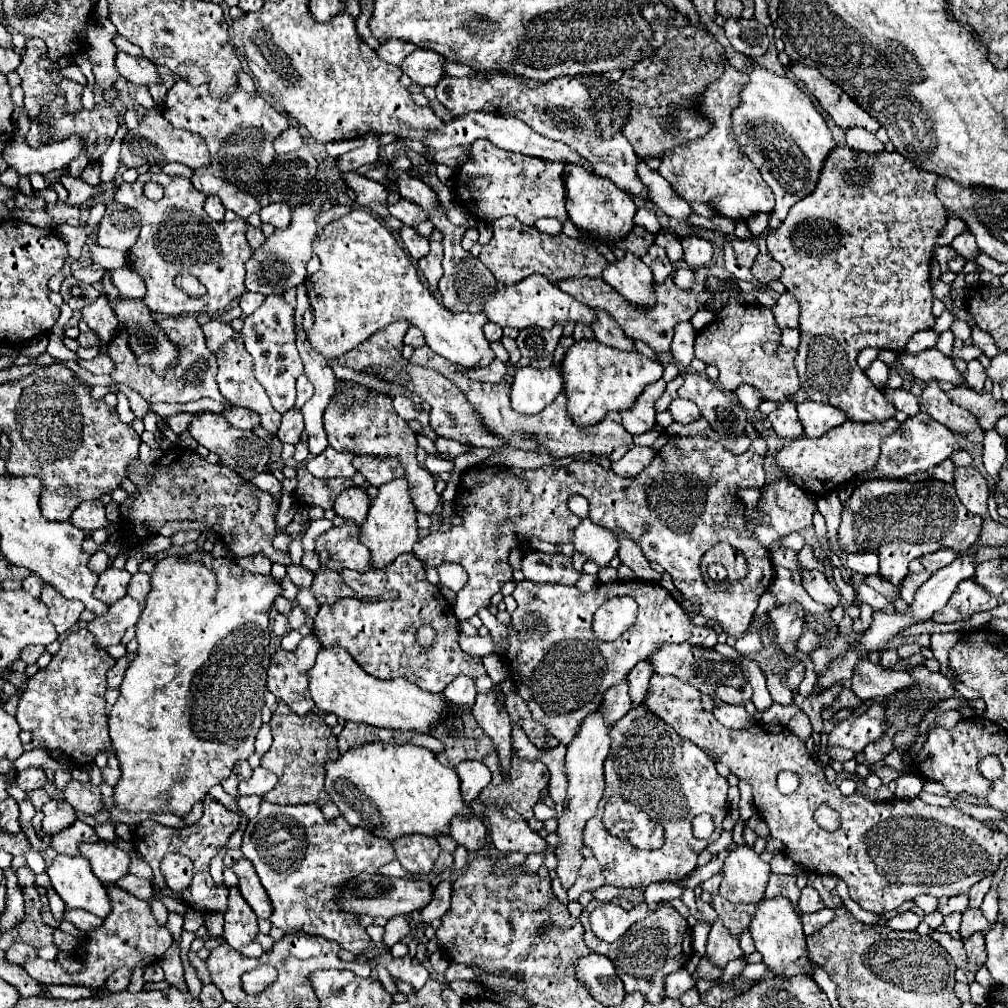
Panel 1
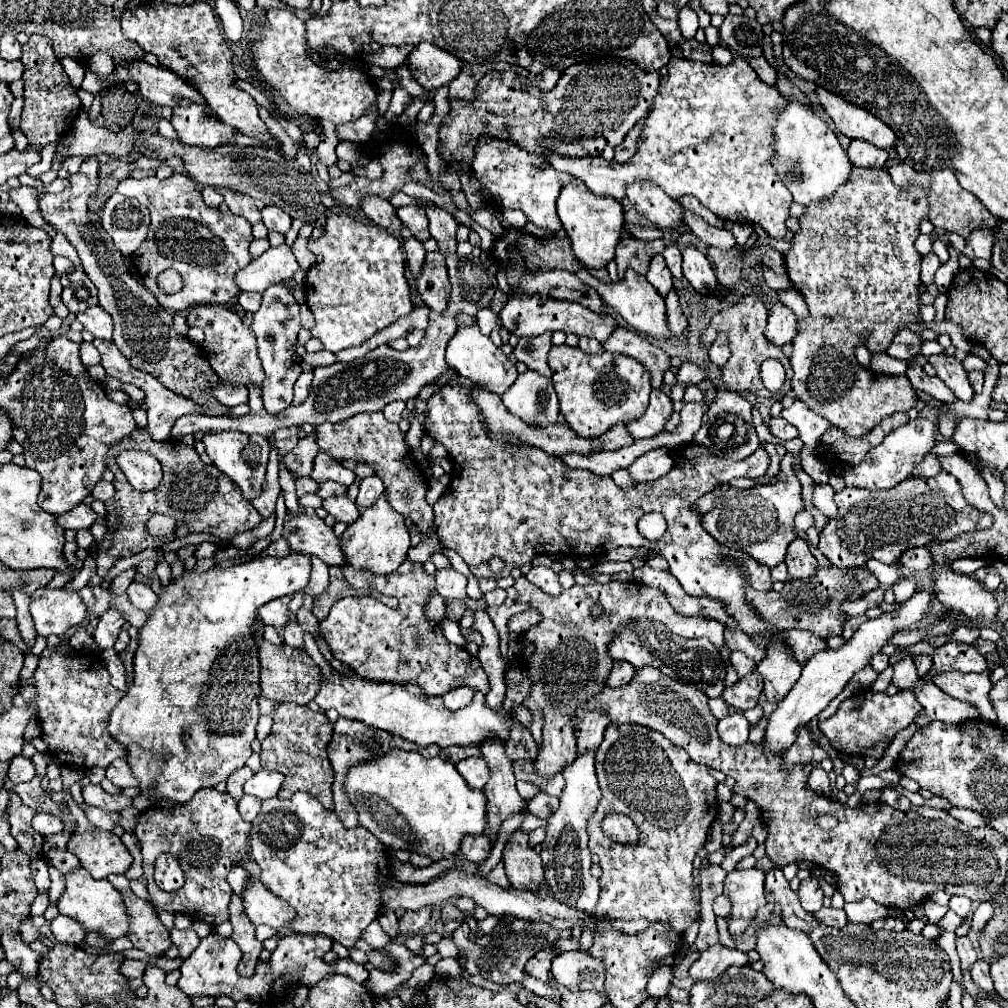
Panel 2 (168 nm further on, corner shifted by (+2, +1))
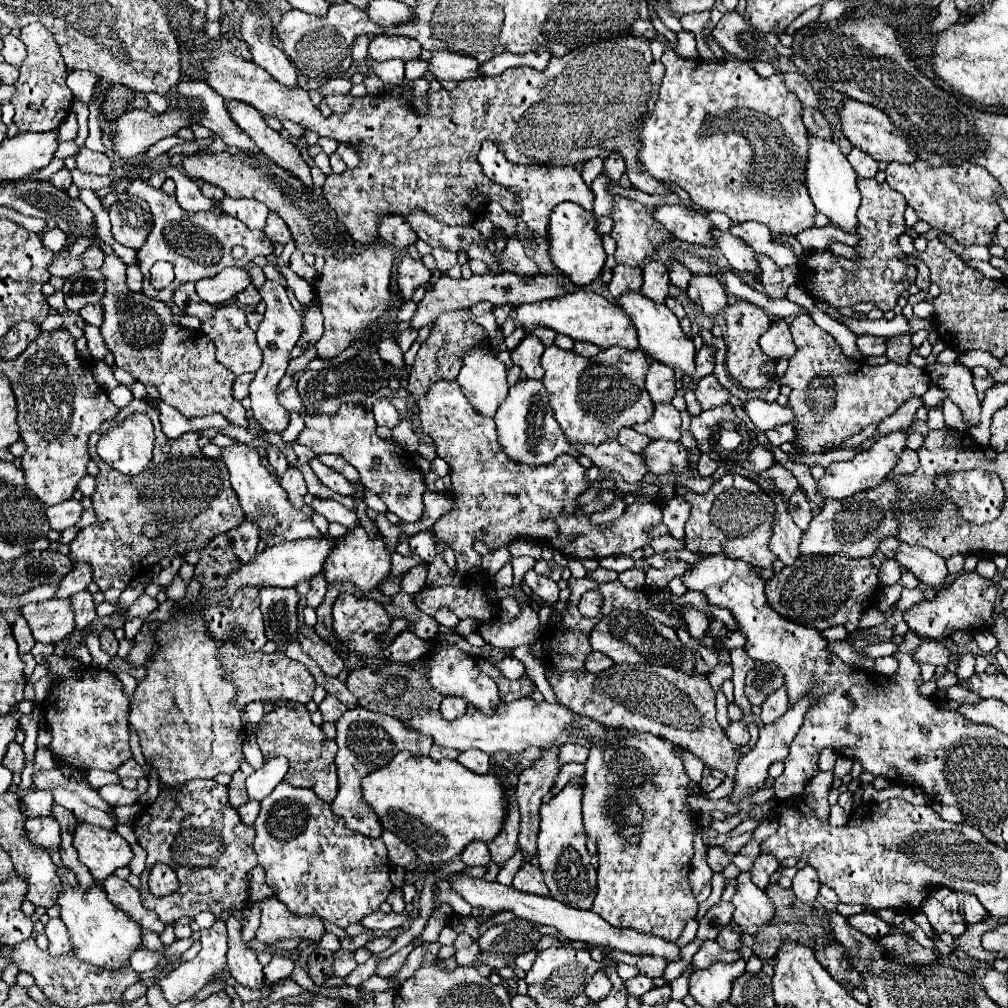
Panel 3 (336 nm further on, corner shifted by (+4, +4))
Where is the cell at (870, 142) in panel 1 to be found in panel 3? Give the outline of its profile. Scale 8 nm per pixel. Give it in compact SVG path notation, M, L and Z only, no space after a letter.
M852 148L848 160L860 178L874 178L874 174L878 172L878 162L860 148Z

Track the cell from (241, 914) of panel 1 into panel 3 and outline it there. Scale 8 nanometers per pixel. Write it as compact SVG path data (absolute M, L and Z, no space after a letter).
M230 916L226 920L228 926L228 942L230 942L230 950L228 950L228 968L230 968L230 976L248 988L260 988L264 974L262 974L262 964L258 962L256 952L242 940L242 930L240 930L240 922L236 916Z

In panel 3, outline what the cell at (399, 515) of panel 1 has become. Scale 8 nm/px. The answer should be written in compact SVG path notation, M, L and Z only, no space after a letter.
M356 526L352 530L348 530L346 536L336 540L336 546L332 548L332 552L328 554L326 562L324 562L324 576L326 580L332 582L344 582L350 580L354 582L362 592L368 592L372 588L378 586L378 582L390 572L390 564L392 564L392 550L388 548L386 540L382 538L382 534L378 532L376 538L370 538L370 534L364 530L364 526Z

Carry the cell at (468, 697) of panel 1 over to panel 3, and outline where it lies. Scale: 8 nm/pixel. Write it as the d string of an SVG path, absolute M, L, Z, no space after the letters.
M446 696L440 704L440 712L446 720L454 720L460 718L466 712L466 700L464 698L456 698L456 696Z

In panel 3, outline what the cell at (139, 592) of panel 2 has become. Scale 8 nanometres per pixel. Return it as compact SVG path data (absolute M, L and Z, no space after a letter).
M142 594L136 602L132 602L132 606L126 612L126 618L146 618L150 612L154 612L158 608L158 600L150 598L148 594Z

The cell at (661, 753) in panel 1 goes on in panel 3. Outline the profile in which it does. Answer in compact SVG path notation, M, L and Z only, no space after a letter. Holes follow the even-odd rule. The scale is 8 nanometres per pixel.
M608 728L606 732L614 736L614 742L608 746L592 746L590 756L584 764L584 828L588 836L596 838L598 848L598 892L592 910L616 928L632 928L642 934L658 936L666 942L674 942L684 930L686 922L696 918L698 912L698 902L688 882L690 860L694 856L692 842L696 832L694 812L688 804L690 778L686 774L684 760L678 754L678 748L668 740L650 732L630 732L622 728ZM612 796L632 798L640 804L644 820L638 824L642 830L638 844L630 844L628 838L620 834L622 828L616 826L616 818L608 814L608 802L612 800Z

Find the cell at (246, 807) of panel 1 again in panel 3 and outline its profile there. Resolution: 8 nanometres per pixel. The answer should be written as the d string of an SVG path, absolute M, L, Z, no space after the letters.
M250 800L250 802L246 802L246 804L242 804L242 806L238 808L238 814L240 814L240 818L242 818L244 824L252 826L254 820L256 820L256 816L258 816L258 810L260 810L260 802Z

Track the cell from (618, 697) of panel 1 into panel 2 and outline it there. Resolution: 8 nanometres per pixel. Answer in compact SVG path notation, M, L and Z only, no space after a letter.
M580 711L576 715L576 753L586 753L588 749L596 751L608 723L608 715L600 711Z

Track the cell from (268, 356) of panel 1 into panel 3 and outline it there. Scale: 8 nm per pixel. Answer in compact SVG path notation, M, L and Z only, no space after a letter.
M266 280L262 288L258 288L260 296L262 296L262 302L266 304L266 312L264 312L264 320L260 322L260 328L258 328L258 340L260 340L260 348L262 348L262 354L264 354L264 362L260 366L260 370L256 372L256 378L252 380L250 384L250 400L252 400L252 414L254 418L260 422L260 426L266 430L266 432L278 432L282 434L288 426L288 412L280 406L278 402L278 384L280 380L286 376L286 368L292 360L290 352L292 348L296 346L298 338L300 338L300 326L302 326L302 320L298 316L298 312L292 308L288 296L286 296L286 288L280 286L278 282L272 282L272 280Z

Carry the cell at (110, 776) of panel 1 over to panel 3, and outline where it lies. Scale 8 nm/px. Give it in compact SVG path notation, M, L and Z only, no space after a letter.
M130 758L130 760L126 760L118 770L116 770L116 774L120 776L120 778L142 778L144 776L144 772L142 772L142 768L138 766L138 762L134 760L134 758Z

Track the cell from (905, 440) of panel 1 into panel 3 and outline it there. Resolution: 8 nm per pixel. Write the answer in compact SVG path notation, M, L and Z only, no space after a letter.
M908 430L892 432L892 434L888 434L888 436L882 436L870 450L858 452L852 460L848 460L848 462L838 462L838 464L828 466L824 478L818 482L818 492L820 492L824 498L838 498L838 500L840 500L840 498L852 496L852 494L856 494L856 492L864 492L864 490L876 488L880 482L886 480L886 476L888 476L888 474L894 470L894 466L898 464L900 454L902 454L902 450L906 448L908 436L910 436Z

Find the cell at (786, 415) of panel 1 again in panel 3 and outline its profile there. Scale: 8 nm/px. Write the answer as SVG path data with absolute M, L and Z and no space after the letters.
M786 424L786 426L778 426L772 430L766 430L768 440L772 442L772 446L780 446L784 442L792 442L794 440L794 426Z

